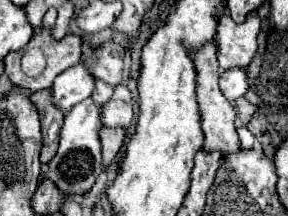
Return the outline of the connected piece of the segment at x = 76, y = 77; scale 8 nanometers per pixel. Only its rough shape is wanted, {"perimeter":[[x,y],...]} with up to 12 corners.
{"perimeter":[[82,63],[56,77],[52,105],[68,113],[88,99],[94,77]]}

